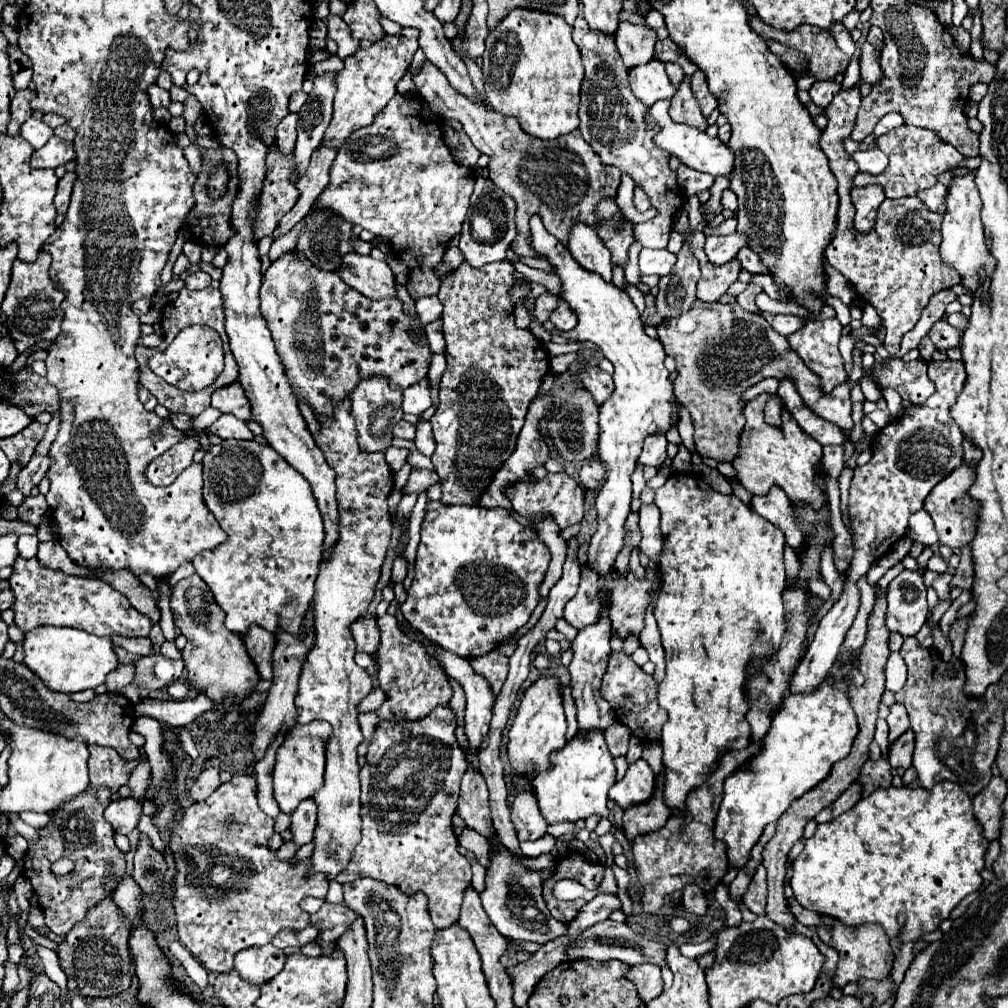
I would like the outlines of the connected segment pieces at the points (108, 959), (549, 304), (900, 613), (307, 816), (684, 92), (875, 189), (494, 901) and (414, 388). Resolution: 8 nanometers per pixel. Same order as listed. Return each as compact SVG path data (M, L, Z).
M110 893L102 901L98 901L98 905L94 905L86 913L86 917L66 935L66 939L58 945L60 967L68 977L76 979L80 995L110 997L130 987L132 961L126 941L128 937L130 937L130 921L112 901Z
M544 291L544 293L536 299L534 315L536 315L536 319L538 319L540 323L544 323L556 307L558 307L558 297L556 297L556 295L552 295L550 291Z
M904 569L890 585L888 585L888 615L886 625L892 633L900 633L902 637L912 637L920 631L928 617L928 605L926 605L926 585L922 579L922 573Z
M302 801L302 805L298 805L298 809L292 813L292 841L302 847L306 843L312 841L314 835L314 825L316 825L316 805L314 801Z
M684 75L676 95L670 101L670 117L672 117L672 121L686 123L686 125L692 125L692 127L702 129L702 131L706 131L706 127L708 127L706 117L702 115L700 105L698 105L698 101L692 95L690 75Z
M868 185L862 189L852 189L850 193L852 205L856 209L854 215L854 229L860 233L870 233L876 221L876 211L884 201L884 193L880 185Z
M502 845L498 847L498 851L492 849L492 865L486 871L486 889L480 893L480 899L494 927L508 939L544 945L568 933L568 925L556 921L546 909L546 903L542 899L540 873L526 873L526 869L522 869L522 865L518 865L518 861L514 861L514 857L510 857L510 853L502 849Z
M424 377L416 385L410 385L404 389L404 401L402 401L402 411L404 413L414 413L420 415L432 405L430 401L430 381Z

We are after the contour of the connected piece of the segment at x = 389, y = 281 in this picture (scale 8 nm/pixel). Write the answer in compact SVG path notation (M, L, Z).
M350 253L350 257L346 257L346 269L342 269L338 275L348 287L372 301L396 297L394 273L384 261Z

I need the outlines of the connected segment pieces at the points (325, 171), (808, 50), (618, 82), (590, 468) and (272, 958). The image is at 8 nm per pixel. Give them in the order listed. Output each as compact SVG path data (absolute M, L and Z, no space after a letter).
M320 145L310 159L310 167L306 171L306 175L298 181L298 191L300 191L300 199L296 201L294 209L290 209L278 223L278 227L272 233L272 239L278 239L282 235L286 235L288 231L292 231L292 227L302 221L302 217L310 211L314 199L322 193L322 189L328 185L330 181L330 167L332 161L336 157L336 149Z
M750 17L750 25L762 39L774 39L802 51L808 61L806 73L816 79L834 79L836 73L844 73L848 67L850 57L838 49L834 37L824 29L802 25L794 33L774 33L760 17Z
M582 13L576 17L572 27L574 27L572 39L582 53L582 63L586 69L582 81L582 93L580 93L578 129L584 141L598 153L600 161L604 165L618 167L620 173L630 175L636 187L640 187L648 195L652 207L658 211L654 219L634 225L636 241L640 241L644 247L650 249L666 249L674 215L684 205L684 193L678 187L676 173L670 171L668 167L668 153L654 143L654 135L658 133L658 129L646 127L648 107L634 97L628 85L628 69L622 65L622 59L614 45L614 37L602 37L600 33L588 29Z
M588 461L588 463L584 463L584 467L580 471L580 483L586 489L594 491L594 489L602 487L604 475L606 475L606 467L600 461Z
M268 943L262 949L244 949L242 953L238 953L238 957L234 959L234 967L244 981L260 987L282 971L284 961L284 951L274 949L274 945Z

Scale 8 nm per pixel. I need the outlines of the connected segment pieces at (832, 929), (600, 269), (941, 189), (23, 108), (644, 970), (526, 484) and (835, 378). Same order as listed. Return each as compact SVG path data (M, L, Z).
M822 917L822 923L818 927L818 937L838 951L838 969L834 973L834 987L842 989L846 983L860 981L860 979L886 979L892 969L892 947L890 939L878 925L862 925L862 929L846 929L840 921L832 921L832 917Z
M576 225L570 235L570 253L572 257L592 273L598 273L604 281L612 281L610 251L598 241L598 235L588 225Z
M936 183L934 187L926 189L926 191L918 191L916 193L932 211L942 213L942 205L944 205L944 195L946 195L946 185Z
M18 89L12 105L10 105L10 125L8 125L8 135L20 135L20 127L24 125L24 121L28 121L32 117L32 107L30 101L36 97L34 91L30 89Z
M636 965L624 973L638 987L638 995L642 1001L650 1001L662 993L662 975L656 965Z
M548 473L544 479L518 481L510 489L506 489L504 495L510 499L512 509L528 521L542 521L542 519L550 517L552 521L558 523L560 529L566 529L566 527L582 521L582 517L584 517L584 491L566 473Z
M836 317L827 318L824 321L808 321L798 333L792 333L788 337L790 347L800 355L804 365L818 375L820 379L820 389L822 393L830 393L836 385L844 383L847 374L844 368L843 358L839 351L839 341L843 326Z

